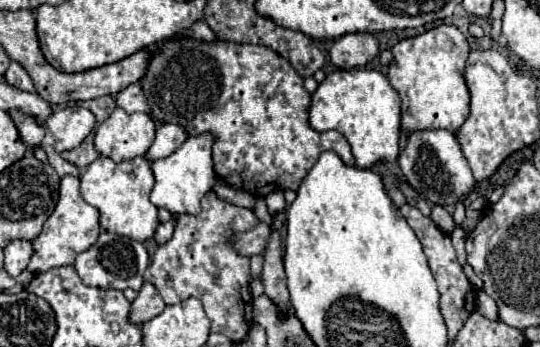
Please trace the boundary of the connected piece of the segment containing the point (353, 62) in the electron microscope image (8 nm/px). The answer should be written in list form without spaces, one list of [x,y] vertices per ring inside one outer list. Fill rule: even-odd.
[[[369,32],[345,34],[331,46],[331,62],[341,70],[365,66],[379,56],[379,38]]]

